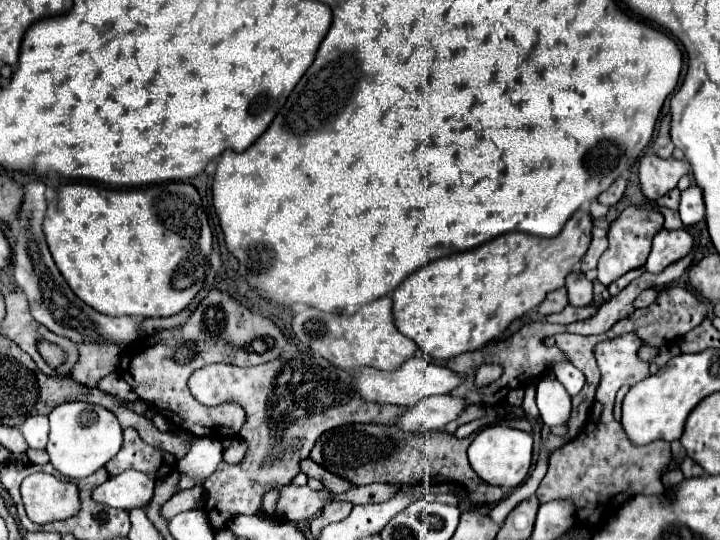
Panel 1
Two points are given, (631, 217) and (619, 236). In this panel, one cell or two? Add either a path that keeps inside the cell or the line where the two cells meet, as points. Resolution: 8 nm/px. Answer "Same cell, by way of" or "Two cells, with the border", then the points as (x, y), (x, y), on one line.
Same cell, by way of (616, 229)

